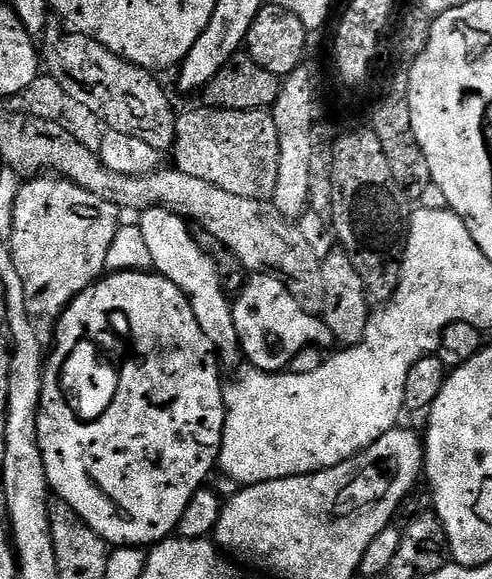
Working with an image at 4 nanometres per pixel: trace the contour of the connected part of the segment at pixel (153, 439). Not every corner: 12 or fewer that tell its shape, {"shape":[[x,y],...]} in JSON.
{"shape":[[116,271],[58,316],[38,440],[107,544],[179,530],[224,379],[185,293]]}

